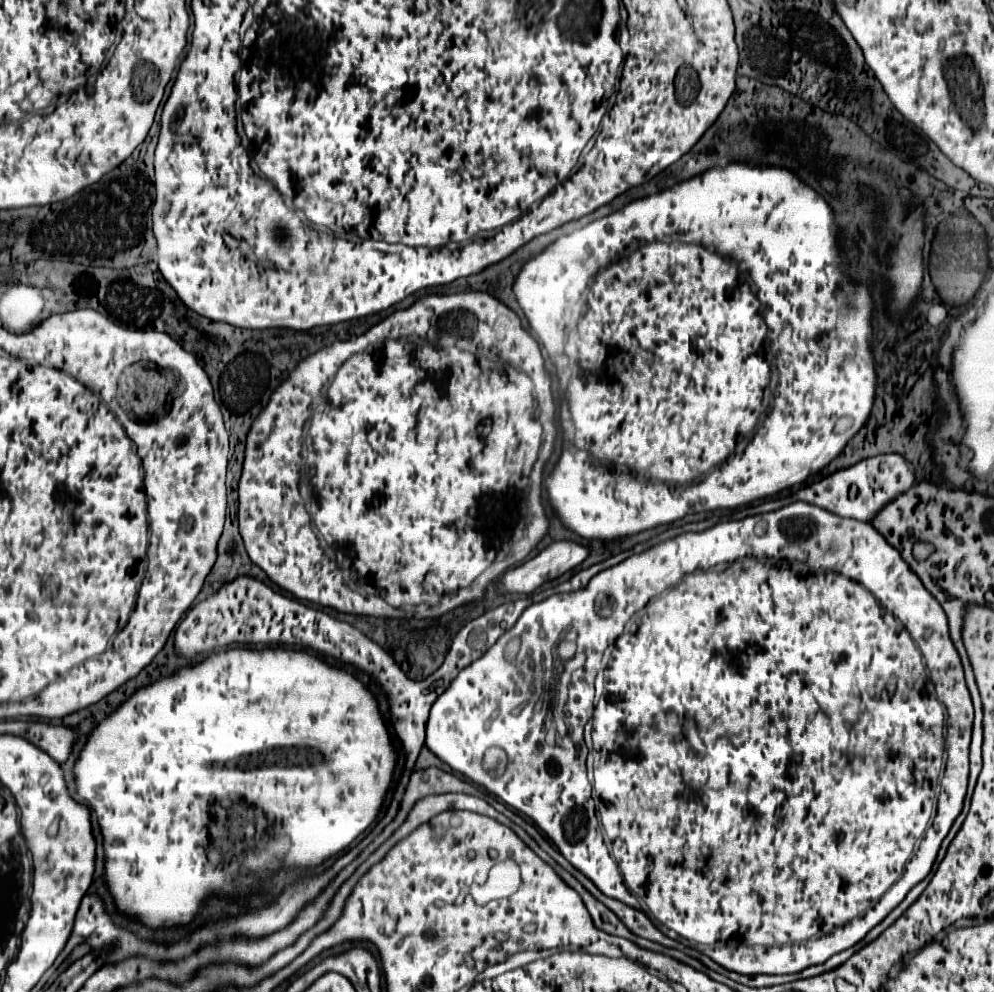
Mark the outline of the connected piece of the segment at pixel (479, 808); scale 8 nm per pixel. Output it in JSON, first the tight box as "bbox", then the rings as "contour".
{"bbox":[359,793,511,875],"contour":[[[441,793],[441,795],[423,797],[423,799],[419,799],[415,803],[415,807],[411,809],[411,813],[403,821],[403,825],[375,853],[369,855],[369,859],[359,869],[359,875],[363,875],[367,867],[371,867],[375,861],[379,861],[391,849],[391,845],[395,845],[397,841],[401,841],[405,835],[409,835],[421,823],[427,823],[433,815],[437,815],[441,811],[447,811],[447,809],[467,809],[467,811],[473,811],[473,813],[479,813],[479,815],[487,815],[487,817],[493,817],[493,819],[497,819],[499,823],[503,823],[507,827],[511,823],[505,815],[501,815],[499,811],[495,811],[487,801],[477,799],[473,795],[465,795],[465,793]]]}

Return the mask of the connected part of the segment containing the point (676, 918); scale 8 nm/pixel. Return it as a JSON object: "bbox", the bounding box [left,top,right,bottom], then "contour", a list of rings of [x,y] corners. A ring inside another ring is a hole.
{"bbox":[425,501,973,975],"contour":[[[795,501],[795,503],[791,503],[791,505],[785,505],[785,507],[781,507],[781,509],[777,509],[777,511],[771,511],[771,513],[761,513],[761,515],[753,515],[753,517],[745,517],[745,519],[741,519],[741,521],[729,521],[729,523],[719,523],[719,525],[715,525],[715,527],[711,527],[711,529],[705,529],[705,531],[701,531],[701,533],[685,533],[685,535],[679,535],[679,537],[675,537],[675,539],[669,539],[669,541],[665,541],[665,543],[659,543],[659,545],[655,545],[655,547],[651,547],[651,549],[647,549],[647,551],[643,551],[643,553],[639,553],[639,555],[631,555],[631,557],[629,557],[629,559],[625,559],[625,561],[621,561],[621,563],[619,563],[619,565],[615,565],[615,567],[609,567],[609,569],[605,569],[605,571],[601,571],[601,573],[597,573],[597,575],[595,575],[595,577],[593,577],[593,579],[591,579],[591,581],[589,581],[589,585],[587,585],[587,587],[583,587],[583,589],[579,589],[579,591],[573,591],[573,593],[557,593],[557,595],[551,595],[551,597],[547,597],[547,599],[545,599],[545,601],[541,601],[541,603],[533,603],[533,605],[529,605],[529,607],[527,607],[527,609],[525,609],[525,611],[523,611],[523,615],[521,615],[521,617],[519,617],[519,621],[517,621],[517,623],[515,623],[515,627],[511,627],[511,629],[509,629],[509,631],[507,631],[507,633],[503,633],[503,637],[499,637],[499,641],[497,641],[497,643],[495,643],[495,645],[493,645],[493,647],[491,647],[491,649],[489,649],[489,651],[485,651],[485,653],[483,653],[483,657],[479,657],[479,659],[477,659],[477,661],[473,661],[473,663],[471,663],[471,665],[467,665],[467,667],[465,667],[465,669],[461,669],[461,671],[459,671],[459,675],[457,675],[457,677],[455,677],[455,679],[453,679],[453,681],[451,681],[451,685],[449,685],[449,687],[447,687],[447,689],[445,689],[445,693],[441,693],[441,695],[439,695],[439,697],[437,697],[437,699],[435,699],[435,703],[433,703],[433,707],[431,707],[431,713],[429,713],[429,719],[427,719],[427,737],[425,737],[425,747],[427,747],[427,749],[429,749],[429,751],[431,751],[431,753],[433,753],[433,755],[435,755],[435,757],[439,757],[439,759],[441,759],[441,761],[443,761],[443,763],[447,763],[447,765],[449,765],[449,767],[451,767],[451,769],[453,769],[453,771],[457,771],[457,773],[461,773],[461,775],[463,775],[463,777],[467,777],[467,779],[469,779],[469,781],[473,781],[473,783],[477,783],[477,785],[483,785],[483,787],[485,787],[485,789],[487,789],[487,791],[489,791],[489,793],[495,793],[495,795],[497,795],[497,797],[501,797],[501,799],[503,799],[503,801],[505,801],[505,803],[507,803],[507,805],[511,805],[511,807],[513,807],[513,809],[517,809],[517,811],[521,811],[521,813],[525,813],[525,815],[527,815],[527,817],[528,817],[528,819],[529,819],[529,820],[530,820],[530,819],[531,819],[531,822],[532,822],[532,823],[533,823],[533,824],[535,824],[535,825],[536,825],[536,826],[537,826],[537,827],[539,827],[539,829],[543,829],[543,831],[545,831],[545,835],[547,835],[547,837],[549,837],[549,839],[551,839],[551,841],[553,841],[553,843],[555,843],[555,845],[557,845],[557,847],[559,847],[559,851],[561,851],[561,855],[563,855],[563,857],[565,857],[565,859],[567,859],[567,861],[569,861],[569,863],[571,863],[571,865],[573,865],[573,867],[575,867],[575,869],[579,869],[579,871],[583,871],[583,873],[585,873],[585,877],[589,877],[589,879],[591,879],[591,881],[593,881],[593,883],[595,883],[595,885],[597,885],[597,887],[599,887],[599,889],[601,889],[601,891],[603,891],[603,893],[605,893],[605,895],[607,895],[607,897],[613,897],[613,899],[617,899],[617,901],[621,901],[621,903],[625,903],[625,905],[629,905],[629,907],[635,907],[635,909],[643,909],[643,911],[645,911],[645,905],[647,905],[647,909],[649,909],[649,911],[651,911],[651,913],[653,913],[653,917],[655,917],[655,919],[657,919],[657,921],[661,921],[661,923],[663,923],[663,925],[665,925],[665,927],[669,927],[669,929],[673,929],[673,931],[675,931],[675,933],[679,933],[679,935],[681,935],[681,937],[682,937],[682,938],[683,938],[683,939],[685,939],[685,940],[687,940],[687,941],[688,941],[688,942],[689,942],[689,944],[690,944],[690,946],[691,946],[691,947],[692,947],[692,948],[694,948],[694,949],[696,949],[696,950],[698,950],[698,951],[699,951],[699,952],[701,952],[701,953],[705,953],[705,955],[707,955],[707,957],[711,957],[711,959],[713,959],[713,961],[715,961],[715,963],[719,963],[719,965],[721,965],[721,967],[725,967],[725,969],[729,969],[729,971],[737,971],[737,973],[743,973],[743,975],[759,975],[759,973],[771,973],[771,975],[775,975],[775,973],[797,973],[797,971],[803,971],[803,969],[807,969],[807,967],[811,967],[811,965],[819,965],[819,963],[825,963],[825,961],[827,961],[827,959],[829,959],[829,957],[833,957],[833,955],[835,955],[835,953],[839,953],[839,951],[845,951],[845,949],[849,949],[849,947],[853,947],[853,945],[855,945],[855,943],[857,943],[857,941],[861,941],[861,939],[863,939],[863,937],[865,937],[865,935],[867,935],[867,933],[869,933],[869,931],[871,931],[871,929],[873,929],[873,927],[875,927],[875,925],[877,925],[877,923],[881,923],[881,921],[883,921],[883,919],[885,919],[885,917],[887,917],[887,915],[889,915],[889,911],[891,911],[891,909],[895,909],[895,907],[897,907],[897,905],[899,905],[899,903],[901,903],[901,901],[903,901],[903,899],[905,899],[905,895],[907,895],[907,893],[909,893],[909,891],[911,891],[911,887],[915,887],[915,885],[917,885],[917,883],[919,883],[919,881],[923,881],[923,879],[925,879],[925,877],[927,877],[927,875],[929,875],[929,871],[931,871],[931,867],[933,867],[933,863],[935,863],[935,857],[937,857],[937,851],[939,851],[939,845],[941,845],[941,841],[943,841],[943,839],[945,839],[945,835],[947,835],[947,833],[949,833],[949,829],[951,829],[951,825],[953,825],[953,821],[955,821],[955,817],[957,817],[957,815],[959,815],[959,811],[961,811],[961,807],[963,807],[963,799],[965,799],[965,791],[967,791],[967,775],[969,775],[969,743],[971,743],[971,725],[973,725],[973,703],[971,703],[971,695],[969,695],[969,689],[967,689],[967,685],[965,685],[965,677],[963,677],[963,667],[961,667],[961,661],[959,661],[959,655],[957,655],[957,649],[955,649],[955,645],[953,645],[953,641],[951,641],[951,637],[949,637],[949,627],[947,627],[947,617],[945,617],[945,613],[943,613],[943,609],[941,609],[941,605],[939,605],[939,603],[937,603],[937,601],[935,601],[935,597],[931,597],[931,593],[927,593],[927,589],[925,589],[925,587],[923,587],[923,583],[921,583],[921,581],[919,581],[919,577],[915,577],[915,573],[911,573],[911,569],[909,569],[909,565],[907,565],[907,563],[905,563],[905,561],[903,561],[903,557],[901,557],[901,555],[899,555],[899,551],[897,551],[897,549],[893,549],[893,547],[891,547],[891,545],[889,545],[889,543],[887,543],[887,541],[885,541],[885,537],[883,537],[883,535],[881,535],[881,533],[879,533],[879,531],[877,531],[877,529],[875,529],[875,527],[871,527],[871,525],[869,525],[869,523],[865,523],[865,521],[851,521],[851,519],[845,519],[845,517],[835,517],[835,513],[827,513],[827,511],[825,511],[825,509],[819,509],[819,507],[817,507],[817,505],[807,505],[807,503],[803,503],[803,501]],[[727,631],[731,631],[731,633],[737,633],[737,635],[739,635],[739,637],[717,637],[717,635],[721,635],[721,633],[727,633]],[[561,639],[569,639],[569,641],[575,641],[575,643],[577,643],[577,649],[579,649],[579,651],[583,651],[583,653],[585,653],[585,655],[589,655],[589,657],[591,657],[591,663],[589,663],[589,661],[587,661],[587,669],[597,669],[597,665],[599,665],[599,661],[597,661],[597,659],[601,659],[601,657],[603,657],[603,651],[605,651],[605,649],[607,649],[607,645],[611,645],[611,643],[613,643],[613,641],[615,641],[615,639],[617,639],[617,641],[615,641],[615,643],[613,643],[613,653],[611,653],[611,659],[609,659],[609,663],[607,663],[607,667],[605,667],[605,693],[603,693],[603,699],[599,699],[599,703],[597,703],[597,707],[595,707],[595,701],[594,701],[594,696],[595,696],[595,689],[594,689],[594,682],[595,682],[595,679],[596,679],[596,676],[597,676],[597,673],[596,673],[596,674],[594,674],[594,675],[593,675],[593,674],[592,674],[592,675],[590,675],[590,676],[589,676],[589,677],[587,677],[587,678],[584,678],[584,679],[582,679],[582,680],[579,680],[579,682],[574,682],[574,680],[573,680],[573,674],[572,674],[572,679],[571,679],[571,683],[570,683],[570,685],[569,685],[569,695],[568,695],[568,701],[567,701],[567,704],[566,704],[566,707],[565,707],[565,710],[564,710],[564,712],[565,712],[565,716],[566,716],[566,715],[570,715],[570,716],[578,716],[578,718],[580,718],[580,720],[581,720],[581,722],[582,722],[582,724],[583,724],[583,725],[585,725],[585,724],[586,724],[586,723],[587,723],[587,722],[589,722],[589,721],[590,721],[590,720],[591,720],[591,721],[593,721],[593,745],[595,745],[595,781],[593,781],[593,787],[592,787],[592,785],[591,785],[591,783],[590,783],[590,782],[589,782],[589,779],[587,779],[587,767],[586,767],[586,759],[587,759],[587,755],[588,755],[588,748],[587,748],[587,746],[586,746],[586,745],[585,745],[585,741],[583,741],[583,731],[581,731],[581,729],[579,729],[579,731],[571,731],[571,729],[569,729],[569,737],[563,737],[563,739],[559,739],[559,753],[551,753],[551,759],[549,759],[549,755],[547,755],[547,753],[541,753],[541,747],[543,747],[543,719],[545,719],[545,715],[547,715],[547,707],[549,707],[549,679],[551,679],[551,678],[552,678],[552,676],[553,676],[553,670],[554,670],[554,653],[553,653],[553,652],[554,652],[554,650],[555,650],[555,648],[557,648],[557,646],[558,646],[558,645],[559,645],[559,643],[560,643],[560,641],[561,641]],[[689,647],[691,647],[691,649],[695,649],[695,647],[699,647],[699,649],[695,649],[695,661],[691,661],[691,665],[687,665],[687,681],[683,681],[683,685],[679,685],[679,689],[675,689],[675,693],[671,693],[671,697],[663,697],[663,701],[659,701],[659,699],[661,699],[661,697],[659,697],[659,695],[663,695],[663,691],[667,691],[667,689],[665,689],[665,687],[667,687],[667,681],[671,681],[671,673],[675,673],[675,669],[679,669],[679,667],[681,667],[681,661],[683,661],[683,657],[685,657],[685,655],[687,655],[687,651],[689,651]],[[937,699],[939,699],[939,701],[941,701],[941,703],[943,703],[943,705],[945,705],[945,709],[947,709],[947,715],[949,715],[949,729],[947,729],[947,722],[946,722],[946,721],[945,721],[945,709],[944,709],[944,708],[943,708],[943,706],[942,706],[942,705],[941,705],[941,703],[940,703],[940,702],[939,702],[939,701],[937,701]],[[611,737],[615,737],[615,745],[607,745],[607,741],[611,741]],[[489,747],[499,747],[499,749],[503,749],[503,751],[505,751],[505,753],[507,753],[507,767],[505,767],[505,771],[503,771],[503,773],[501,773],[501,775],[491,775],[491,773],[489,773],[489,771],[487,771],[487,769],[485,769],[485,767],[483,767],[483,755],[485,755],[485,751],[487,751],[487,749],[489,749]],[[599,817],[601,817],[601,823],[603,823],[603,829],[605,829],[605,835],[607,835],[607,843],[609,843],[609,847],[607,847],[607,843],[605,843],[605,839],[603,839],[603,831],[601,831],[601,825],[599,825]],[[925,829],[927,829],[927,830],[926,830],[926,832],[927,832],[927,831],[931,831],[931,837],[925,837],[925,834],[926,834],[926,832],[925,832]]]}

